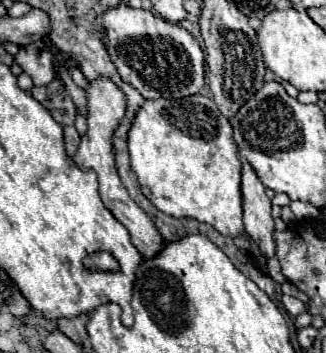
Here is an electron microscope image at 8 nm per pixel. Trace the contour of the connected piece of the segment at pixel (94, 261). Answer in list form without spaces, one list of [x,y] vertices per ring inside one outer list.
[[[95,253],[85,259],[85,265],[91,269],[117,269],[117,261],[109,253]]]

